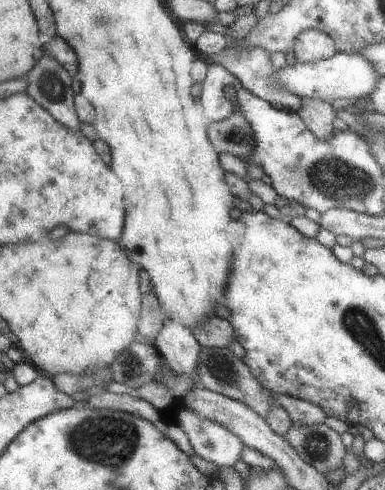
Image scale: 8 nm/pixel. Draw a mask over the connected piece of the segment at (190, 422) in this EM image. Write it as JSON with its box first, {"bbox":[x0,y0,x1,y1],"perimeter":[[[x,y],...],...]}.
{"bbox":[169,407,244,468],"perimeter":[[[187,407],[169,410],[174,418],[174,424],[185,434],[195,455],[205,462],[211,462],[217,468],[233,467],[239,460],[244,445],[233,432],[219,426],[217,422],[201,418]]]}

